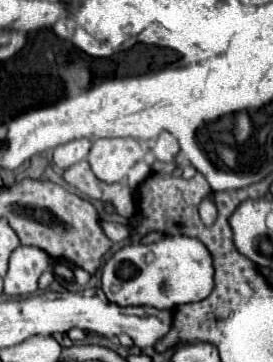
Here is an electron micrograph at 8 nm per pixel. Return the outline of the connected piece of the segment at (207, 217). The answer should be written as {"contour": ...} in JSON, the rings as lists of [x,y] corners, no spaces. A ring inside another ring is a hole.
{"contour":[[[207,197],[207,199],[199,205],[199,215],[201,215],[201,219],[203,219],[205,225],[211,225],[211,223],[215,221],[217,209],[215,209],[215,203],[213,203],[211,197]]]}

